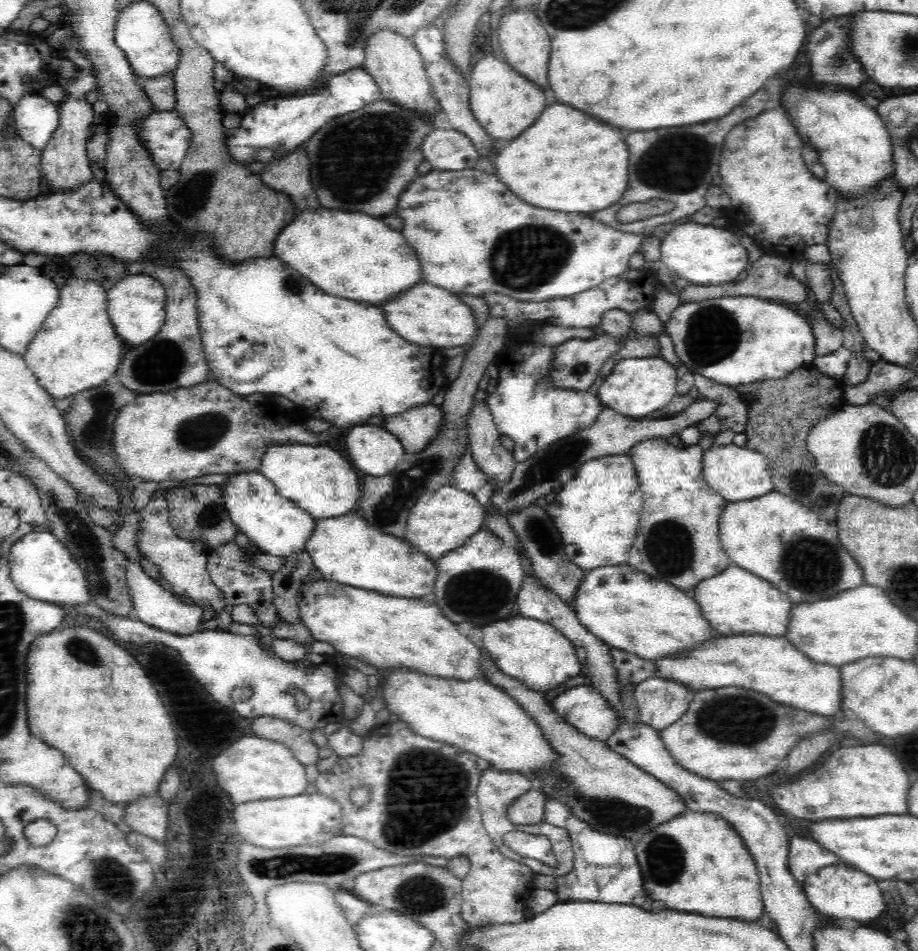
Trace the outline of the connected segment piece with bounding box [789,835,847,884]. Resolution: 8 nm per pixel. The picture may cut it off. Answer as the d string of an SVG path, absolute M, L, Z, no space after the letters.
M791 836L791 857L789 867L795 874L796 880L804 883L805 878L817 870L829 866L846 867L846 862L835 854L826 852L820 845L806 838Z

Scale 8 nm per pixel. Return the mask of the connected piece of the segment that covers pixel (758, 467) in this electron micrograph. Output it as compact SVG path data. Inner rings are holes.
M712 445L703 450L702 474L708 486L724 497L727 502L738 502L739 499L756 498L768 490L772 490L772 480L768 472L768 461L764 455L739 447L728 445Z

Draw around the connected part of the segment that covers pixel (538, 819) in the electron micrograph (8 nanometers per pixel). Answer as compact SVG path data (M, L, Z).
M532 788L512 804L510 812L507 813L508 817L512 823L521 827L533 827L545 823L546 801L546 797L542 793Z

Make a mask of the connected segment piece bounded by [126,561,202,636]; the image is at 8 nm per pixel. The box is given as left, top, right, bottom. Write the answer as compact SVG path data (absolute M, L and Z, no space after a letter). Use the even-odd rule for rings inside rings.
M128 561L126 564L126 576L131 599L133 602L132 614L144 624L150 624L162 632L178 634L178 636L190 636L198 631L202 618L202 607L186 604L173 594L166 585L162 585L152 577L149 577L140 566L140 563Z

